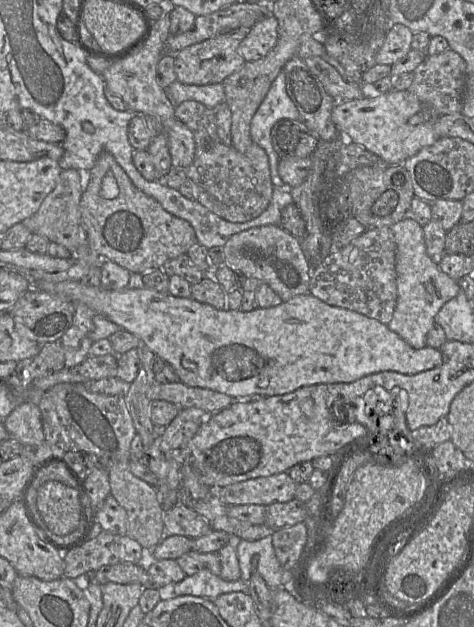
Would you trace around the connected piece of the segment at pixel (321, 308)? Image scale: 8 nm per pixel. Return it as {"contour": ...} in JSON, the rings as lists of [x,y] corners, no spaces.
{"contour":[[[62,281],[33,283],[31,288],[87,305],[137,336],[142,345],[175,369],[181,383],[231,397],[283,395],[304,386],[351,383],[384,371],[414,375],[443,363],[440,349],[415,349],[386,324],[331,306],[310,293],[275,307],[244,312],[215,309],[192,297],[175,297],[146,287],[113,291]]]}

